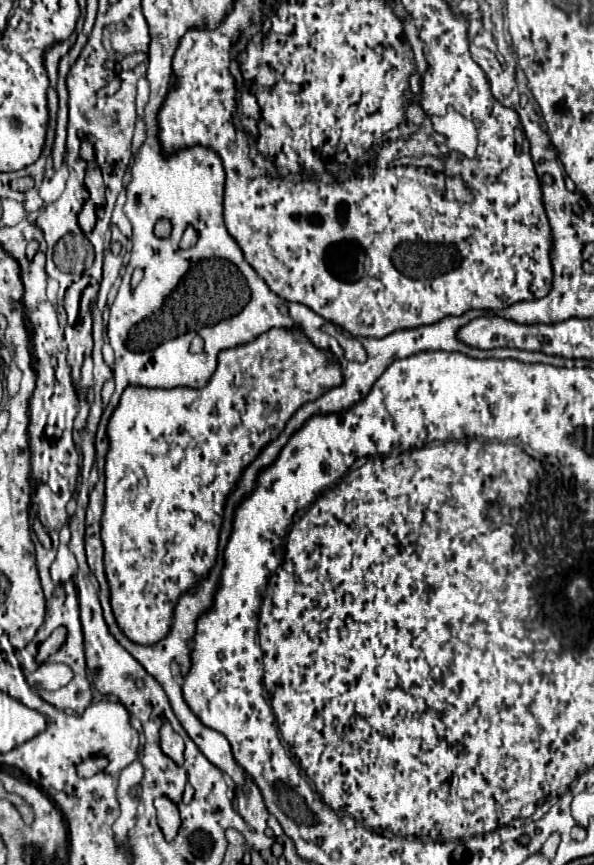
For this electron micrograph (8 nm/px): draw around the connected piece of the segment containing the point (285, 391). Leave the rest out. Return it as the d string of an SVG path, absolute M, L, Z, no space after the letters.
M270 329L256 337L254 341L234 347L234 349L224 349L218 355L218 369L208 381L206 387L202 389L190 389L190 387L176 387L176 389L146 389L146 387L126 387L122 393L122 399L112 413L112 419L108 423L108 437L110 437L110 451L106 457L106 503L104 503L104 515L102 515L102 541L104 541L104 565L106 565L106 577L110 583L110 593L112 593L112 611L114 617L124 631L124 635L142 645L152 645L154 641L160 641L168 629L170 629L170 617L174 609L174 601L180 597L182 591L190 589L198 577L204 577L210 567L216 561L216 549L218 549L218 533L222 525L222 509L224 501L230 493L230 487L234 489L234 481L238 481L238 473L242 473L242 467L246 467L256 455L258 449L262 449L264 443L272 441L282 433L286 421L294 415L294 411L308 403L318 399L324 391L330 387L336 387L342 383L342 373L340 365L332 359L328 351L320 351L300 331L286 331L286 329Z

